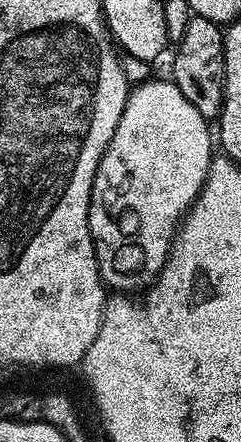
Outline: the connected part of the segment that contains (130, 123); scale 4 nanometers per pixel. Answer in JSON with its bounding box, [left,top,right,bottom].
[88,80,214,292]

